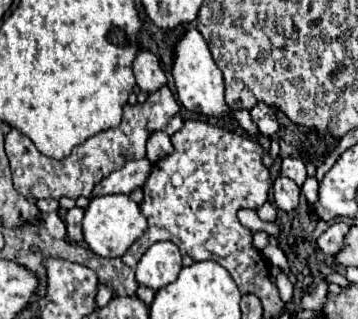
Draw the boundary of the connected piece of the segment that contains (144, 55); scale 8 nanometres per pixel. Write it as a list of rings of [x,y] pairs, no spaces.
[[[139,48],[137,58],[133,60],[133,74],[137,78],[137,86],[143,92],[155,92],[165,84],[165,74],[159,68],[159,60],[147,48]]]

